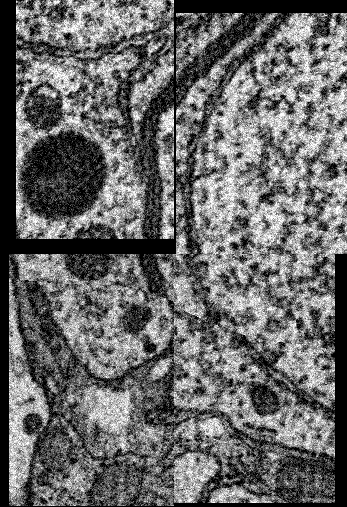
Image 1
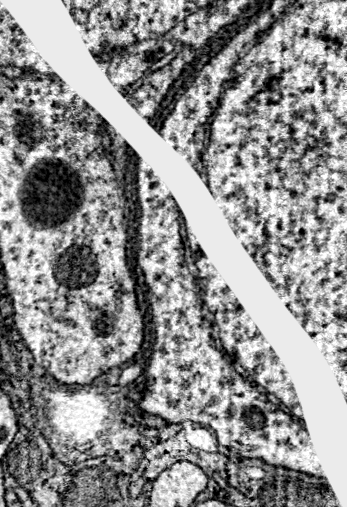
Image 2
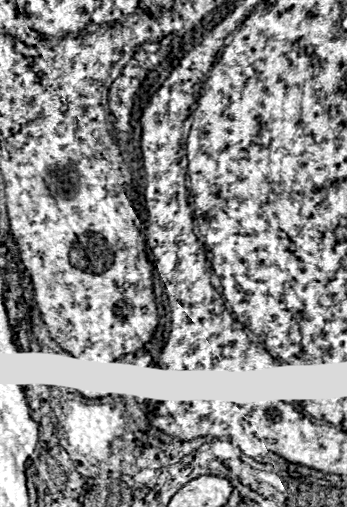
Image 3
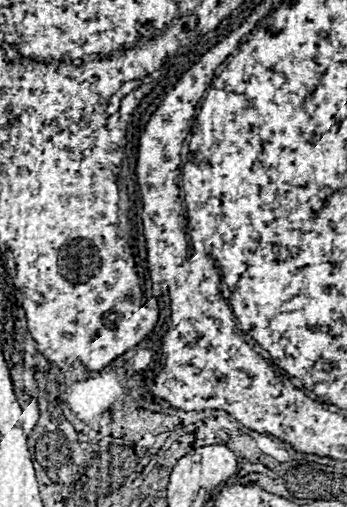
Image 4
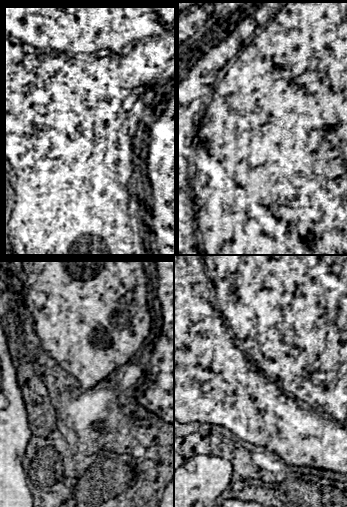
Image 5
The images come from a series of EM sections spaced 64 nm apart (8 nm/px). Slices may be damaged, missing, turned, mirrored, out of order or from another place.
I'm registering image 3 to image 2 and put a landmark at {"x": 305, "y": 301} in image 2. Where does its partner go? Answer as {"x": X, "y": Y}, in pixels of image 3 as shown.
{"x": 288, "y": 288}

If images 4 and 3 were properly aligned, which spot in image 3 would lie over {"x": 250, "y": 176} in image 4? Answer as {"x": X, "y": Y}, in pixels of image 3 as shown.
{"x": 252, "y": 149}

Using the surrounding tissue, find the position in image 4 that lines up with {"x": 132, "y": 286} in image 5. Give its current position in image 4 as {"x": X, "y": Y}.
{"x": 126, "y": 286}

